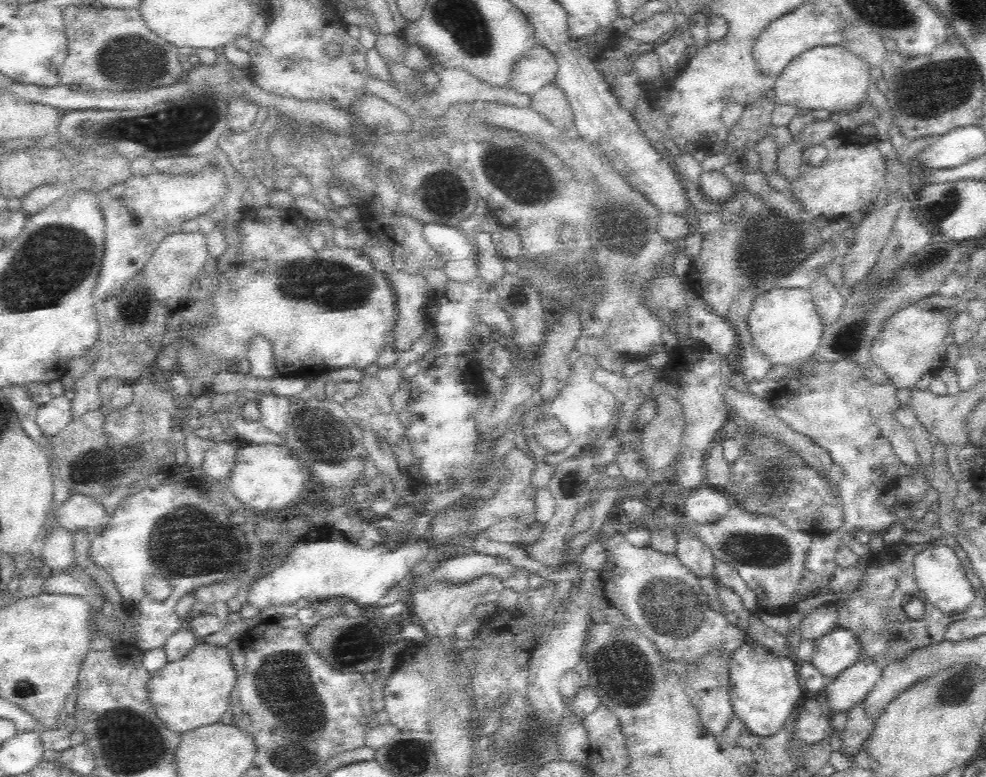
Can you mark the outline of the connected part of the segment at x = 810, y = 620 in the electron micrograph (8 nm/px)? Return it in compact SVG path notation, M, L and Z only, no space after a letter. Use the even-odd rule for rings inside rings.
M834 603L820 605L811 610L801 621L801 640L816 640L837 626L838 609Z

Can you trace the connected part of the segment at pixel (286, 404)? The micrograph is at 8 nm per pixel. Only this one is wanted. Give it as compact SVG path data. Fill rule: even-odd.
M272 394L259 395L260 422L266 430L284 435L288 424L291 399Z

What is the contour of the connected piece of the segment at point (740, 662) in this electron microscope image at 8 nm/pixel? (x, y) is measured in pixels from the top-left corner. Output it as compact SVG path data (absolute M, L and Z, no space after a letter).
M748 641L736 648L728 659L728 690L733 714L757 737L776 734L783 728L786 718L794 712L796 704L801 702L800 699L806 697L792 656L775 656L770 649Z

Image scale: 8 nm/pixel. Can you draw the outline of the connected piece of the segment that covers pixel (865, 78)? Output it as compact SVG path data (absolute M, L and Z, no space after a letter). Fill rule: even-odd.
M838 45L814 46L784 66L783 72L776 77L771 95L777 104L794 106L805 113L814 109L848 112L865 100L868 84L872 84L870 72L872 68L851 50Z

